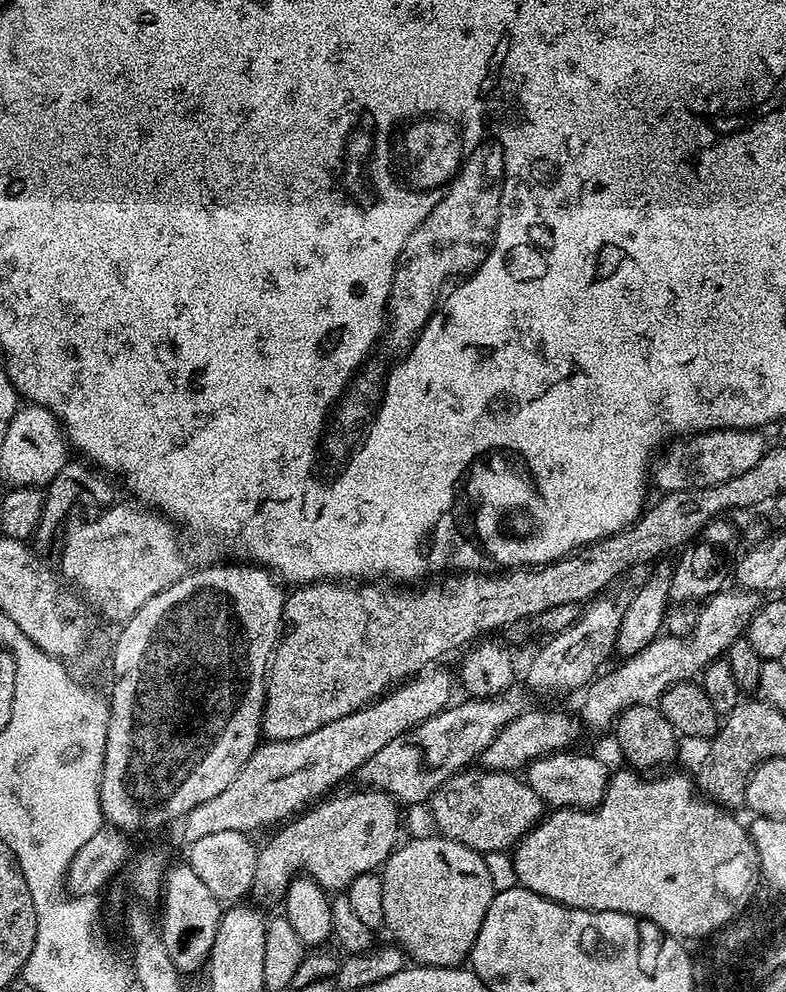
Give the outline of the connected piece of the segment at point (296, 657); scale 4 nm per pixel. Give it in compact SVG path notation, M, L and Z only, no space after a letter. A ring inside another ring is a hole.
M472 570L467 574L457 576L460 576L457 580L444 580L441 584L428 582L423 586L413 587L416 588L413 592L408 589L411 587L393 586L388 582L360 583L341 582L340 580L318 580L292 590L296 592L289 591L284 602L284 624L286 627L283 629L282 635L279 637L274 649L268 673L268 699L264 702L263 735L269 741L302 738L304 735L308 735L312 731L316 731L320 727L340 719L342 716L348 716L351 712L360 711L361 708L371 704L374 698L385 695L393 687L392 682L396 679L396 681L401 679L399 676L403 672L412 672L408 674L417 673L420 669L428 666L423 666L423 664L428 664L431 660L450 651L455 644L460 644L463 640L473 641L476 638L476 628L480 628L480 624L488 624L488 620L492 620L492 627L496 630L496 588L494 588L494 600L492 600L492 604L490 604L490 592L492 592L492 588L488 588L488 584L486 584L486 590L482 588L482 582L496 582L496 574L485 574L480 570Z

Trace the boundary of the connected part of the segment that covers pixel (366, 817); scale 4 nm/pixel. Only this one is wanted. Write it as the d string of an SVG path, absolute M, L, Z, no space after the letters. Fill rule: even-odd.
M360 786L357 792L340 792L337 796L322 801L317 808L312 808L309 812L301 811L295 818L289 819L281 827L283 829L278 831L266 846L263 845L260 848L258 874L262 876L268 874L268 882L261 881L258 890L260 888L262 893L269 894L272 898L283 897L289 885L303 872L314 878L325 889L347 889L362 874L377 871L381 867L379 864L387 856L389 859L393 855L401 839L400 828L402 832L402 808L400 812L399 807L401 808L401 805L396 796L389 795L379 788Z

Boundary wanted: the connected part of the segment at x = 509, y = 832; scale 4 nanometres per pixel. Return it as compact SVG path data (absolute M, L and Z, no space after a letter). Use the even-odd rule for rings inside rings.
M461 770L434 793L430 806L437 821L453 816L464 828L492 844L519 841L532 831L546 815L544 800L535 783L519 780L511 771ZM536 787L536 788L535 788Z

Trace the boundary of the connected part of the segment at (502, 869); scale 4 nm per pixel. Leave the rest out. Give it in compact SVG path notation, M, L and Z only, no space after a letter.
M418 836L408 838L395 849L396 872L400 877L394 880L398 893L398 908L404 911L404 936L412 943L410 956L413 961L424 966L456 966L472 952L476 939L486 928L488 911L500 889L513 887L512 864L506 857L500 856L493 862L492 868L484 861L480 852L475 852L468 844L460 840L451 840L448 836Z

